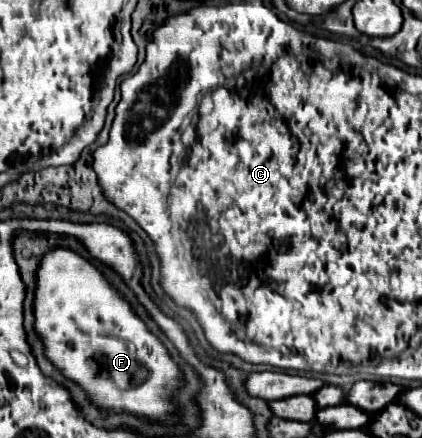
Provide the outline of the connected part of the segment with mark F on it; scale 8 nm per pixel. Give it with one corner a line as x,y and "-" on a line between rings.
56,249
44,255
38,267
38,289
34,301
36,331
46,343
46,357
72,381
78,381
100,407
108,411
130,411
154,419
172,419
168,397
182,383
180,369
170,359
162,341
148,331
134,309
110,287
102,273
86,259
68,249

